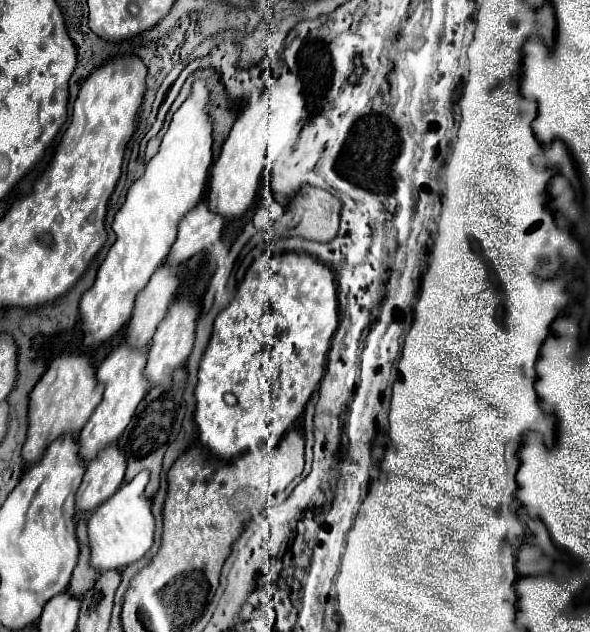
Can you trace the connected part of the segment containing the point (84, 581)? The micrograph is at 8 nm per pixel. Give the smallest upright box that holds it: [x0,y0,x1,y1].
[69,514,99,598]

